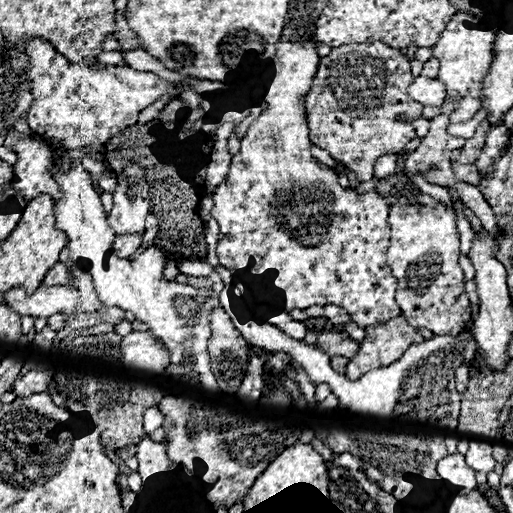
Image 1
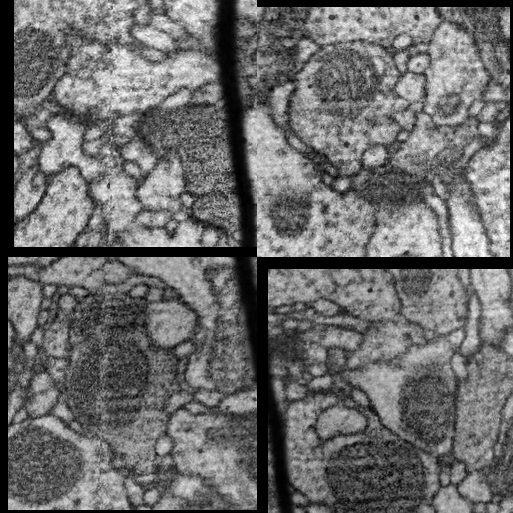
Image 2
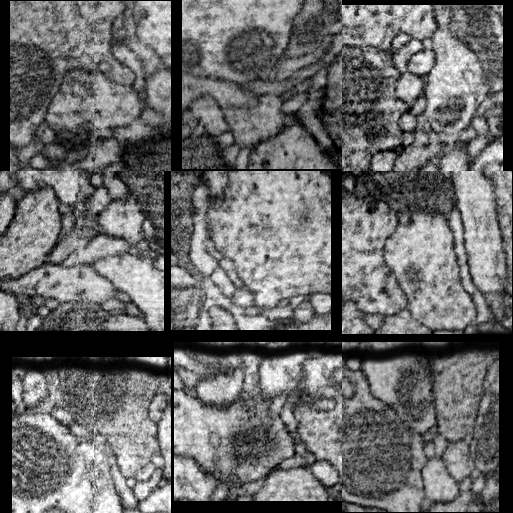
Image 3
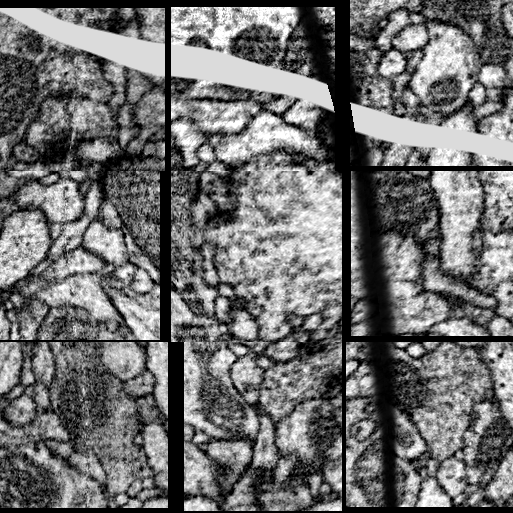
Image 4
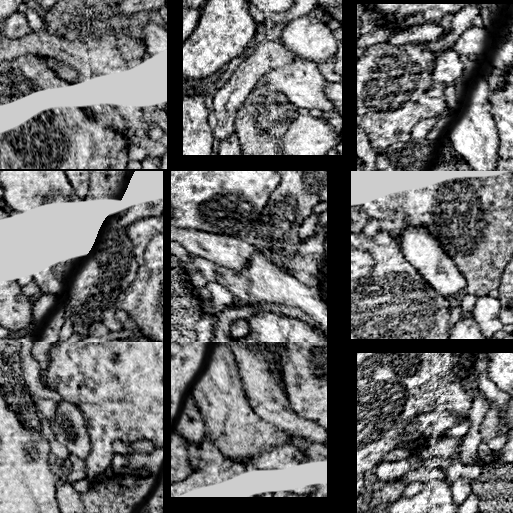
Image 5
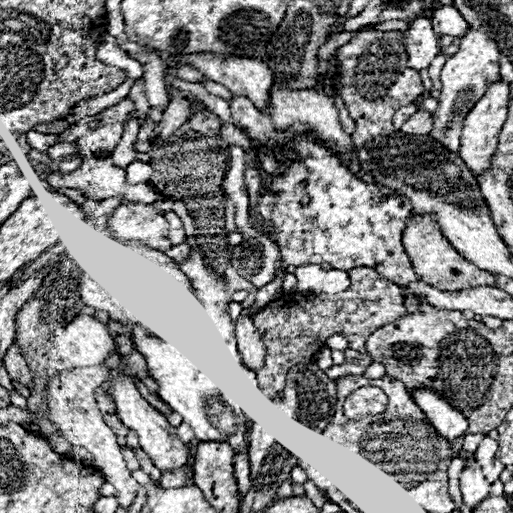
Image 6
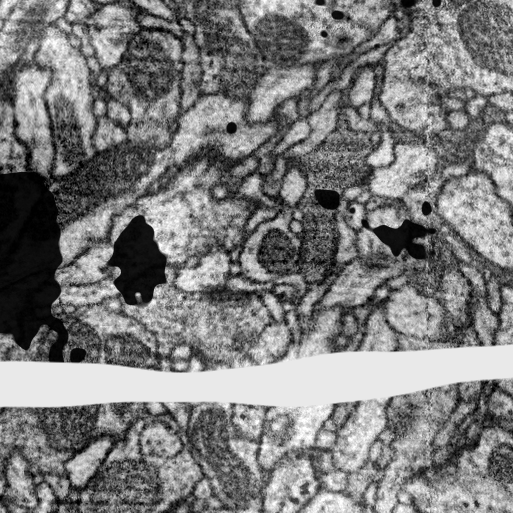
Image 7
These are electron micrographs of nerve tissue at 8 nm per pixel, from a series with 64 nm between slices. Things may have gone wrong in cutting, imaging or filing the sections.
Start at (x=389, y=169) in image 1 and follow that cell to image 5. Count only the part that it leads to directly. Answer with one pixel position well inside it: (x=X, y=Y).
(x=423, y=130)

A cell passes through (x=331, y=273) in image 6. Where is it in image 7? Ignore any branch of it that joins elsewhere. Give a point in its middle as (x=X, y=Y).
(x=211, y=273)

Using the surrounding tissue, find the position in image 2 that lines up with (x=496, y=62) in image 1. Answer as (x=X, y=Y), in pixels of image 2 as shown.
(x=487, y=63)

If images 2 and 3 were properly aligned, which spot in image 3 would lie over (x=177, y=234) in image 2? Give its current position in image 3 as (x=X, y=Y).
(x=139, y=258)

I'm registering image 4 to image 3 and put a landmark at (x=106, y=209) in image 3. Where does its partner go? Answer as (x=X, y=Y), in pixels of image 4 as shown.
(x=91, y=222)

